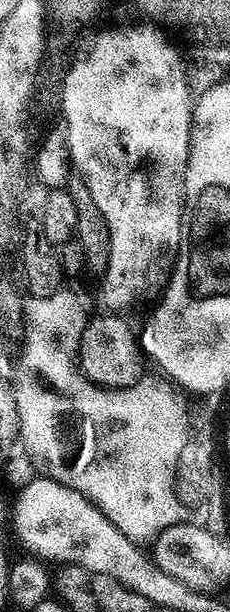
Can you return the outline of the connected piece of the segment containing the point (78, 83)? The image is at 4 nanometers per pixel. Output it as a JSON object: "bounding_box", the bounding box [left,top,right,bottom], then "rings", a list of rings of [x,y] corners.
{"bounding_box":[66,24,194,312],"rings":[[[144,24],[144,25],[143,25],[143,26],[141,26],[141,28],[140,28],[140,30],[136,30],[136,29],[134,29],[134,28],[132,28],[132,30],[131,30],[131,31],[130,31],[130,32],[129,32],[129,33],[128,33],[128,32],[124,32],[124,33],[123,33],[123,34],[114,34],[114,35],[111,35],[111,36],[110,36],[110,38],[103,38],[103,40],[102,40],[102,42],[100,42],[100,43],[99,43],[99,44],[98,44],[98,47],[97,47],[97,50],[94,50],[94,52],[93,52],[93,53],[92,53],[92,54],[90,54],[90,57],[89,57],[89,58],[86,58],[86,61],[85,61],[85,62],[80,62],[80,63],[79,63],[79,64],[78,64],[78,66],[76,66],[76,67],[74,67],[74,71],[73,71],[73,74],[70,74],[70,78],[68,78],[68,79],[67,79],[67,84],[66,84],[66,114],[70,114],[70,118],[69,118],[69,123],[68,123],[68,126],[67,126],[67,128],[68,128],[68,131],[67,131],[67,133],[66,133],[66,134],[67,134],[67,136],[66,136],[66,139],[67,139],[67,145],[68,145],[68,149],[69,149],[69,151],[70,151],[70,160],[71,160],[71,163],[72,163],[72,166],[73,166],[73,169],[74,169],[74,170],[75,170],[75,171],[77,171],[77,173],[78,173],[78,174],[79,174],[79,175],[80,175],[80,176],[81,176],[81,177],[82,177],[82,179],[83,179],[83,180],[84,180],[84,181],[85,181],[85,182],[86,182],[86,183],[87,183],[87,184],[88,184],[88,192],[92,192],[92,200],[96,200],[96,208],[100,208],[100,216],[102,216],[102,217],[103,217],[103,218],[104,218],[104,220],[105,220],[105,221],[106,221],[106,231],[107,231],[107,232],[108,232],[108,236],[109,236],[109,237],[110,237],[110,246],[109,246],[109,248],[108,248],[108,249],[106,249],[106,271],[105,271],[105,272],[104,272],[104,273],[102,273],[102,274],[101,274],[101,275],[100,275],[100,282],[102,282],[102,302],[103,302],[103,304],[104,304],[104,305],[106,305],[106,306],[103,306],[103,307],[105,307],[105,309],[106,309],[106,310],[107,310],[107,311],[110,311],[110,312],[126,312],[126,311],[122,311],[122,310],[130,310],[130,309],[132,309],[132,308],[133,308],[133,306],[142,306],[142,305],[144,305],[144,304],[145,304],[145,302],[150,302],[150,301],[151,301],[151,302],[150,302],[150,303],[153,303],[153,302],[154,302],[154,301],[155,301],[155,300],[157,300],[157,299],[159,299],[159,298],[161,298],[161,297],[162,297],[162,291],[163,291],[163,290],[165,290],[165,288],[166,288],[166,284],[167,284],[167,282],[169,282],[169,281],[170,281],[170,276],[171,276],[171,274],[173,274],[173,272],[174,272],[174,263],[175,263],[175,262],[177,262],[177,260],[178,260],[178,250],[179,250],[179,249],[180,249],[180,247],[181,247],[181,246],[182,246],[182,232],[183,232],[183,229],[184,229],[184,211],[185,211],[185,209],[186,209],[186,169],[187,169],[187,168],[188,168],[188,156],[189,156],[189,155],[190,155],[190,127],[191,127],[191,126],[193,126],[193,125],[194,125],[194,116],[193,116],[193,113],[192,113],[192,112],[191,112],[191,111],[190,111],[190,109],[189,109],[189,106],[187,106],[187,92],[186,92],[186,86],[185,86],[185,82],[184,82],[184,81],[183,81],[183,79],[182,79],[182,66],[180,66],[180,65],[179,65],[179,63],[178,63],[178,58],[177,58],[177,54],[175,54],[175,52],[174,52],[174,50],[172,50],[172,49],[170,49],[170,47],[168,47],[168,46],[166,46],[166,44],[165,44],[165,43],[164,43],[164,42],[163,42],[163,37],[161,37],[161,36],[160,36],[160,32],[159,32],[159,31],[158,31],[158,28],[157,28],[157,26],[155,26],[155,25],[153,25],[153,24]]]}

